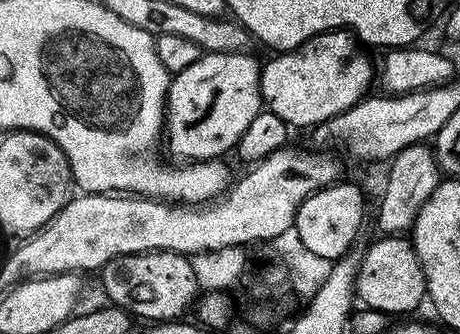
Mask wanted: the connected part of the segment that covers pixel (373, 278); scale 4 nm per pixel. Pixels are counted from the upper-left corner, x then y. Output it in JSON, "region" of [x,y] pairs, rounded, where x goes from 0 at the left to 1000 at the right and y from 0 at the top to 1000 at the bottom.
{"region":[[[826,707],[822,710],[817,728],[811,731],[809,740],[802,743],[800,751],[789,751],[787,769],[783,775],[783,799],[778,802],[778,814],[774,817],[774,874],[772,889],[776,895],[783,892],[791,901],[789,913],[798,919],[802,928],[828,928],[835,940],[846,946],[859,946],[859,940],[887,940],[893,928],[904,928],[913,913],[924,913],[926,883],[930,877],[930,865],[926,862],[926,826],[917,814],[917,790],[909,778],[909,766],[904,763],[904,749],[896,737],[893,722],[885,710],[878,707]]]}

